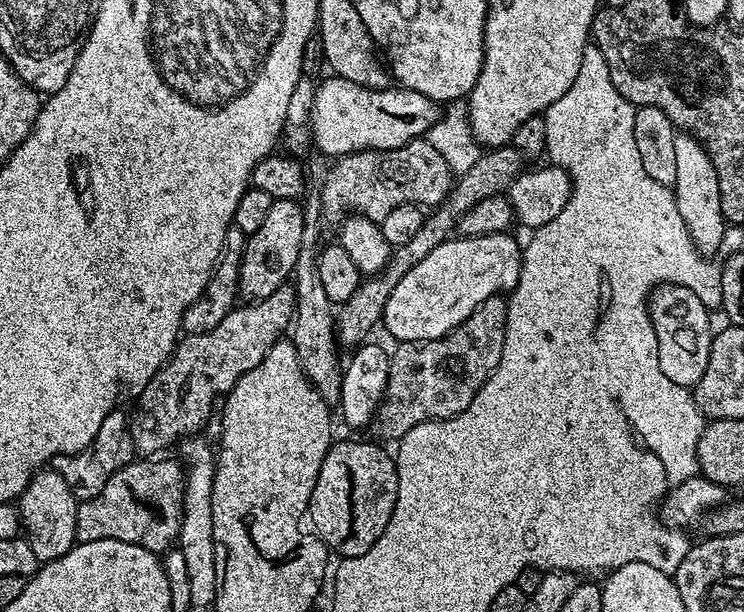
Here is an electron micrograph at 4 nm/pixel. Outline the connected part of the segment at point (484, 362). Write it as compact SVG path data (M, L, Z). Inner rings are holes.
M503 295L486 298L486 302L475 308L462 323L449 332L448 335L437 340L406 340L395 345L391 349L388 361L390 362L390 374L386 382L384 397L380 405L376 407L374 417L374 429L384 440L399 442L403 436L414 426L431 420L449 420L452 416L462 414L474 402L478 390L491 376L492 371L498 366L502 358L502 346L504 345L504 327L506 326L506 314L508 313L508 301Z

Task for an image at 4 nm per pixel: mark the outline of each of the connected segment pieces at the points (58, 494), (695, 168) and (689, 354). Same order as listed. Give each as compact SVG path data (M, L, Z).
M41 470L32 477L18 501L18 511L26 529L30 550L34 550L37 561L47 562L62 558L71 548L76 547L76 495L55 470Z
M677 133L674 152L677 155L677 173L672 189L678 212L686 222L696 248L705 254L712 254L721 249L726 231L726 221L721 213L721 186L717 171L702 143L688 133Z
M662 284L649 295L649 312L658 340L658 362L664 377L675 385L695 387L705 373L714 335L710 309L688 287Z

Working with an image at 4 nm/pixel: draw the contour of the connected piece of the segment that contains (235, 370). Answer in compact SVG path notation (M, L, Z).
M285 286L274 290L270 298L243 306L233 308L218 326L214 326L214 330L206 330L206 334L185 335L177 343L172 357L161 366L158 374L154 374L146 390L135 397L136 409L128 416L128 429L137 453L163 453L160 452L163 448L201 431L200 427L212 416L212 407L215 404L217 407L218 397L227 394L246 370L254 370L282 334L289 331L294 319L296 293Z

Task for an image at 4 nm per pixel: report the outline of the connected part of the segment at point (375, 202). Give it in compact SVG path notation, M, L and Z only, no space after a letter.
M417 138L394 150L371 148L339 157L327 169L319 185L320 211L325 221L339 221L345 214L352 213L379 222L394 210L394 206L443 204L453 183L454 173L442 154L434 150L427 139Z

